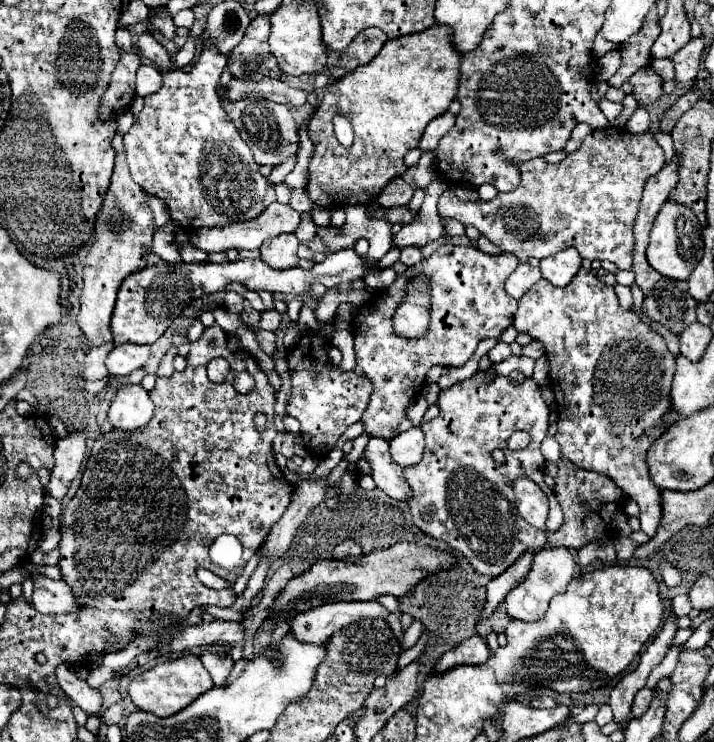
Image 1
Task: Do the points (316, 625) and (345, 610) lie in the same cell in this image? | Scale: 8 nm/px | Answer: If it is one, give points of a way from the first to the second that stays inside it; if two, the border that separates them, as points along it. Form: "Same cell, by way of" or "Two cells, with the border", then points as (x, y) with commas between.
Same cell, by way of (324, 618)

